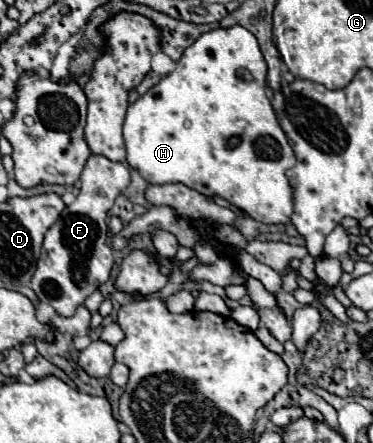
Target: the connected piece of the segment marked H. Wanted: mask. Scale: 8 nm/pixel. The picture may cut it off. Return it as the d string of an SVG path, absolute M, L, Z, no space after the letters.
M233 26L233 28L219 28L219 30L211 30L205 32L197 38L197 42L193 46L189 46L181 60L177 62L177 68L167 74L165 78L161 78L159 84L155 84L145 96L137 98L129 110L127 110L127 118L123 124L123 138L125 138L125 146L127 146L127 164L131 168L135 168L149 184L185 184L197 192L201 192L203 196L209 198L221 198L225 202L229 202L235 208L241 208L243 212L247 212L251 218L265 222L265 224L287 224L291 220L293 214L293 194L291 194L291 184L285 176L287 168L295 166L295 154L287 142L285 132L281 130L275 110L271 108L269 98L265 96L265 74L267 74L267 64L263 60L263 54L259 50L257 38L245 30L243 26Z

